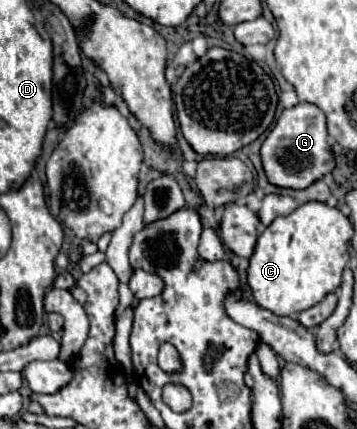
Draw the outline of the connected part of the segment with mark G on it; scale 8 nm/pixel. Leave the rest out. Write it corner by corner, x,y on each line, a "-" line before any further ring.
298,103
292,109
284,109
274,129
262,143
260,159
268,181
284,189
306,189
336,167
332,147
328,145
326,117
312,103

